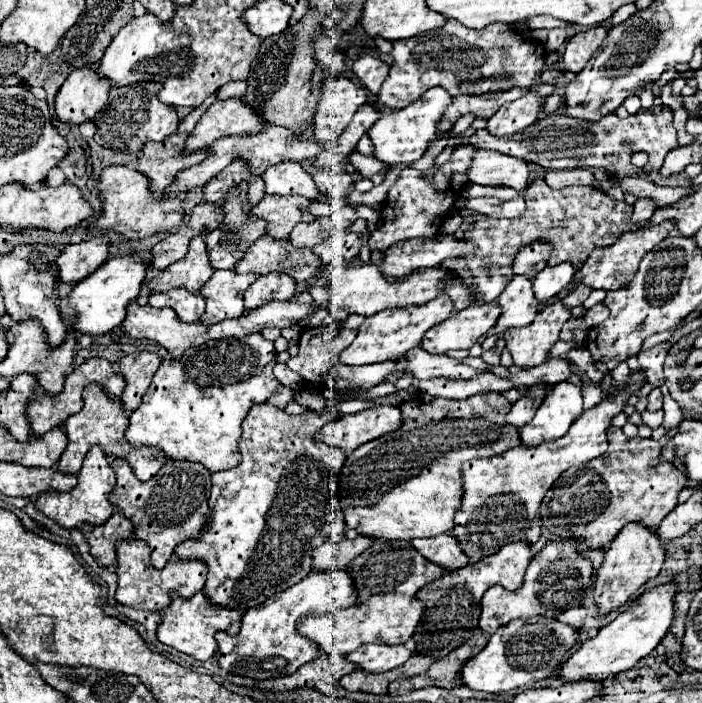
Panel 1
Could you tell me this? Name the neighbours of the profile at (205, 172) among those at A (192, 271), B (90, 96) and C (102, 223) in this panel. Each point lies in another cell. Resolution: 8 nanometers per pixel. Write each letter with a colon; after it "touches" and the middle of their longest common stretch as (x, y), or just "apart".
A: apart
B: apart
C: touches (169, 198)

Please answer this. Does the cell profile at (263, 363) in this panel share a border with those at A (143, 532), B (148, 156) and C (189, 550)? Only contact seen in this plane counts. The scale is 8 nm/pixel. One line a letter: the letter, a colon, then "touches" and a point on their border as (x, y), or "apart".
A: touches (192, 461)
B: apart
C: touches (239, 439)

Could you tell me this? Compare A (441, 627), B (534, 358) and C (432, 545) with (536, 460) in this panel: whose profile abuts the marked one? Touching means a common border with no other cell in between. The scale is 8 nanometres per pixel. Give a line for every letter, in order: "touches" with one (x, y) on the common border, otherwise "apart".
A: touches (497, 551)
B: apart
C: touches (460, 547)

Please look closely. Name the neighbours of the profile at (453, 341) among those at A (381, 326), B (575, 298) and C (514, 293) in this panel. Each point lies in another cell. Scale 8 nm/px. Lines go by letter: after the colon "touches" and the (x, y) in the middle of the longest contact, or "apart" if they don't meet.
A: touches (434, 326)
B: apart
C: touches (498, 316)

